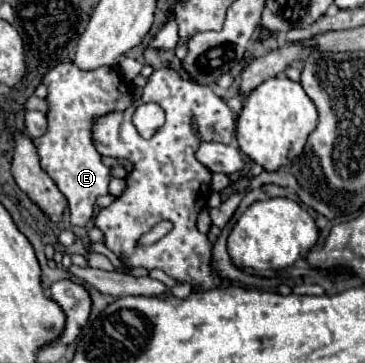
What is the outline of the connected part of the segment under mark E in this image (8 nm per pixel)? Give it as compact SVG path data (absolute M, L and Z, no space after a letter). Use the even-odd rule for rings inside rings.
M67 58L59 62L49 74L45 74L43 84L51 90L47 102L51 110L47 112L49 130L41 138L35 138L33 144L37 148L41 168L49 174L49 178L57 184L63 196L69 202L71 224L73 226L87 226L93 218L95 200L99 196L109 194L111 182L111 168L103 164L101 154L93 142L93 126L101 116L109 112L123 112L133 104L133 94L129 86L119 78L115 68L101 68L101 70L77 70L73 62Z

